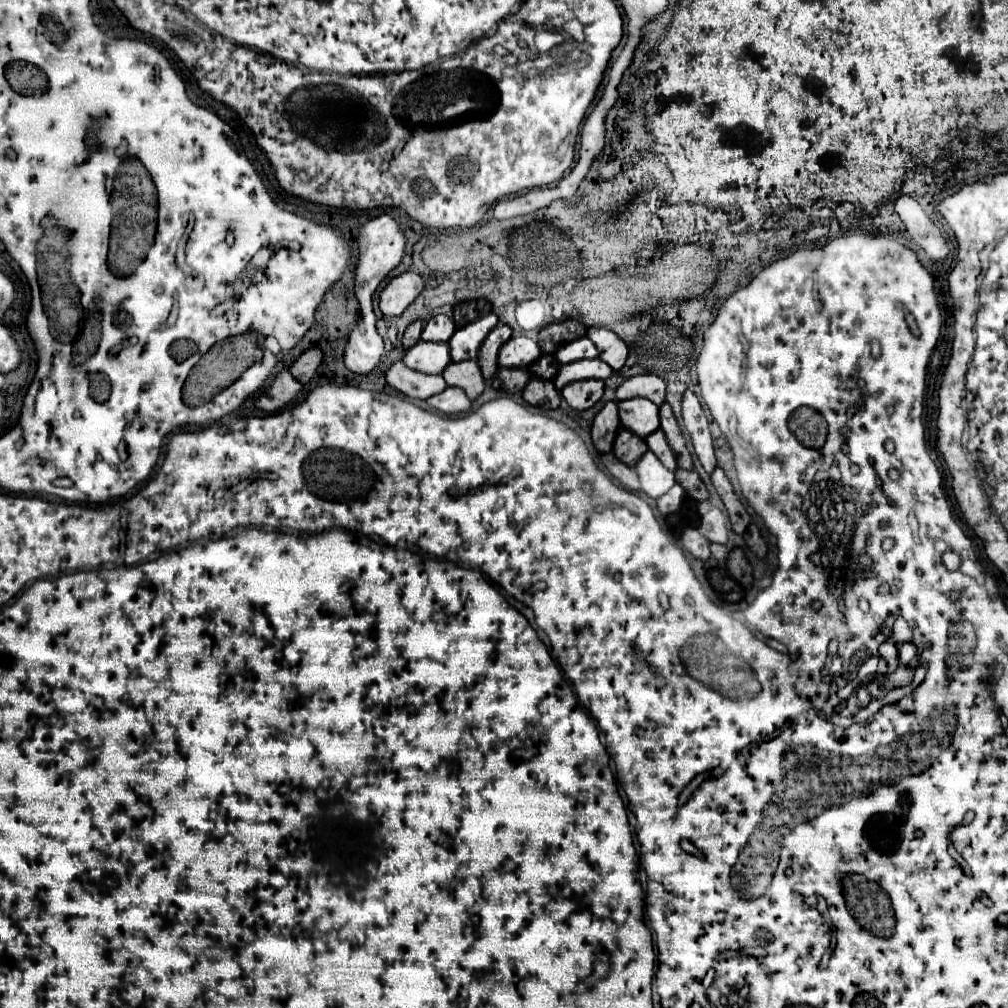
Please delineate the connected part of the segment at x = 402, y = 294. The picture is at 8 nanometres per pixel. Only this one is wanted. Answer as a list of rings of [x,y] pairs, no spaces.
[[[405,271],[393,277],[387,287],[381,291],[381,311],[383,315],[401,315],[425,289],[423,277],[415,271]]]

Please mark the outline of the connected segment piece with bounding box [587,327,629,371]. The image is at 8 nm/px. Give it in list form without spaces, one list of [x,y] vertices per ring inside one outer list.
[[[589,327],[587,337],[591,341],[595,341],[595,345],[599,349],[599,359],[603,359],[613,371],[623,369],[627,353],[629,353],[623,339],[619,339],[613,331],[603,329],[603,327]]]

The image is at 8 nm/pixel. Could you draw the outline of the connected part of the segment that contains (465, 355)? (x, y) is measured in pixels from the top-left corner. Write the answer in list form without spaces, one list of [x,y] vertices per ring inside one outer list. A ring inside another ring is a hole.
[[[491,313],[491,315],[485,315],[483,319],[459,329],[451,341],[449,341],[449,347],[451,347],[451,361],[465,361],[465,359],[475,359],[487,333],[497,325],[497,315]]]

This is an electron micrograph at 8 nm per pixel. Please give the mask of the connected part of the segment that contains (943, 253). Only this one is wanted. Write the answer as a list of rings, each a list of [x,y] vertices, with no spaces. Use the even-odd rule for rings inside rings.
[[[899,195],[895,201],[895,211],[901,217],[911,239],[919,247],[923,247],[923,251],[927,253],[931,261],[939,261],[947,257],[949,247],[945,243],[945,237],[941,235],[939,227],[927,217],[923,207],[913,197]]]

